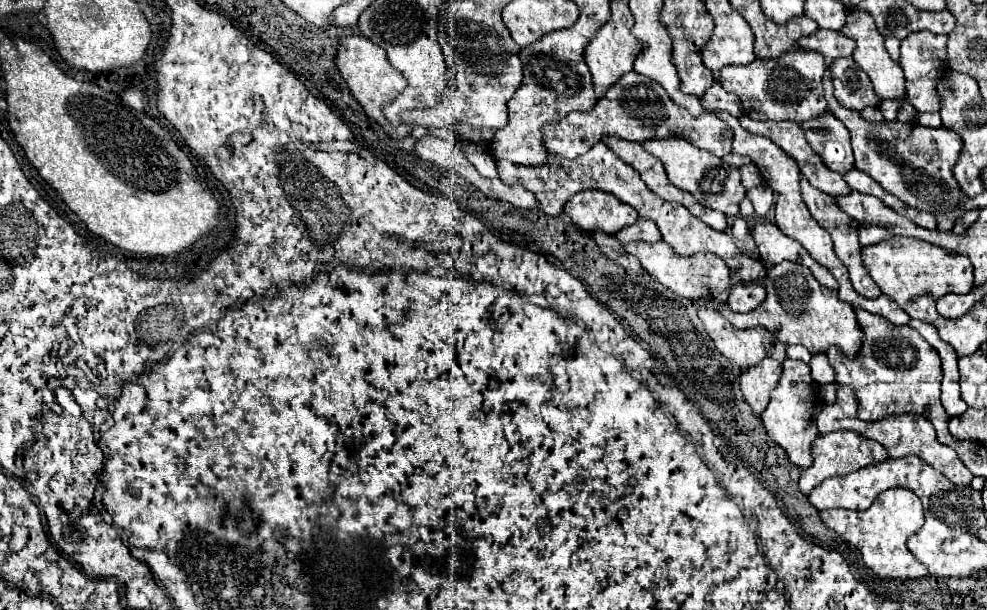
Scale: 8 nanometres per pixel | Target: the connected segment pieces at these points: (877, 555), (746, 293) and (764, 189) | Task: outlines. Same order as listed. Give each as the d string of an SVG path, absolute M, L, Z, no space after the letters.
M891 488L879 493L873 505L865 511L851 509L827 509L821 511L823 523L839 533L853 549L861 551L865 565L877 573L879 579L915 579L927 575L925 565L917 563L907 549L907 539L923 525L921 501L913 491L905 488Z
M737 283L731 287L727 303L737 313L749 313L765 301L765 295L767 293L761 283Z
M757 185L747 191L747 199L753 203L755 213L759 217L767 217L771 205L773 205L773 191L769 185Z

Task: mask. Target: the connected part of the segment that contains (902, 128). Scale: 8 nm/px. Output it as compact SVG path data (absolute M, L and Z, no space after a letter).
M827 65L823 75L823 89L829 111L845 123L851 133L851 147L855 167L871 175L883 189L893 193L905 205L927 213L949 213L959 207L961 189L957 187L953 167L961 155L963 139L947 127L923 127L897 121L871 123L861 117L861 111L843 107L833 95L833 75Z

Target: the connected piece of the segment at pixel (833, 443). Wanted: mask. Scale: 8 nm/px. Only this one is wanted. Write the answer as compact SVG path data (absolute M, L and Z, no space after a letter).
M837 431L837 433L829 433L829 435L819 435L815 441L813 441L813 467L805 469L801 473L801 479L799 479L799 489L803 495L809 495L809 491L813 487L817 487L819 483L823 483L825 479L829 477L835 477L835 475L849 475L861 467L867 467L867 465L877 465L885 459L889 459L885 447L881 447L877 441L873 439L867 439L863 435L857 435L855 431Z

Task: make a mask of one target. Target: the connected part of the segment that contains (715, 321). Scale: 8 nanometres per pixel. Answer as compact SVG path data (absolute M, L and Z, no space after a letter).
M705 307L699 311L699 319L703 321L703 327L705 327L707 335L713 339L715 347L719 349L719 353L723 353L731 363L739 365L741 369L751 367L751 365L757 365L765 357L771 357L771 359L775 359L779 363L783 363L783 359L787 357L787 353L785 353L787 345L781 343L779 339L775 339L775 335L769 333L767 329L763 329L763 327L755 327L755 329L733 329L729 323L725 323L721 319L721 315L715 309L705 309Z

